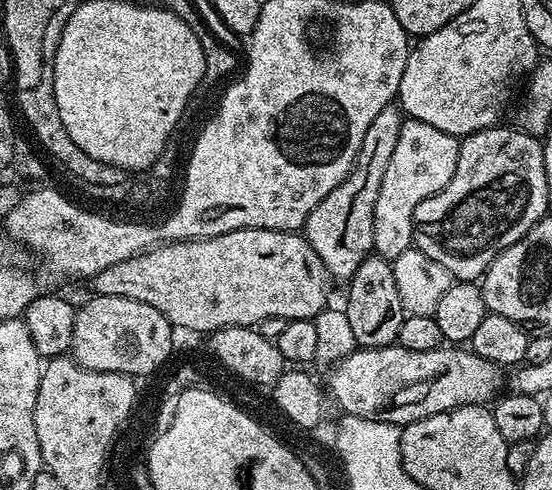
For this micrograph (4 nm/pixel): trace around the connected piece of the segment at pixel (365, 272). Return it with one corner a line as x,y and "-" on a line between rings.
372,256
367,258
357,272
346,283
347,304
345,311
353,331
356,347
389,346
398,339
404,320
401,296
393,280
393,268
386,258

